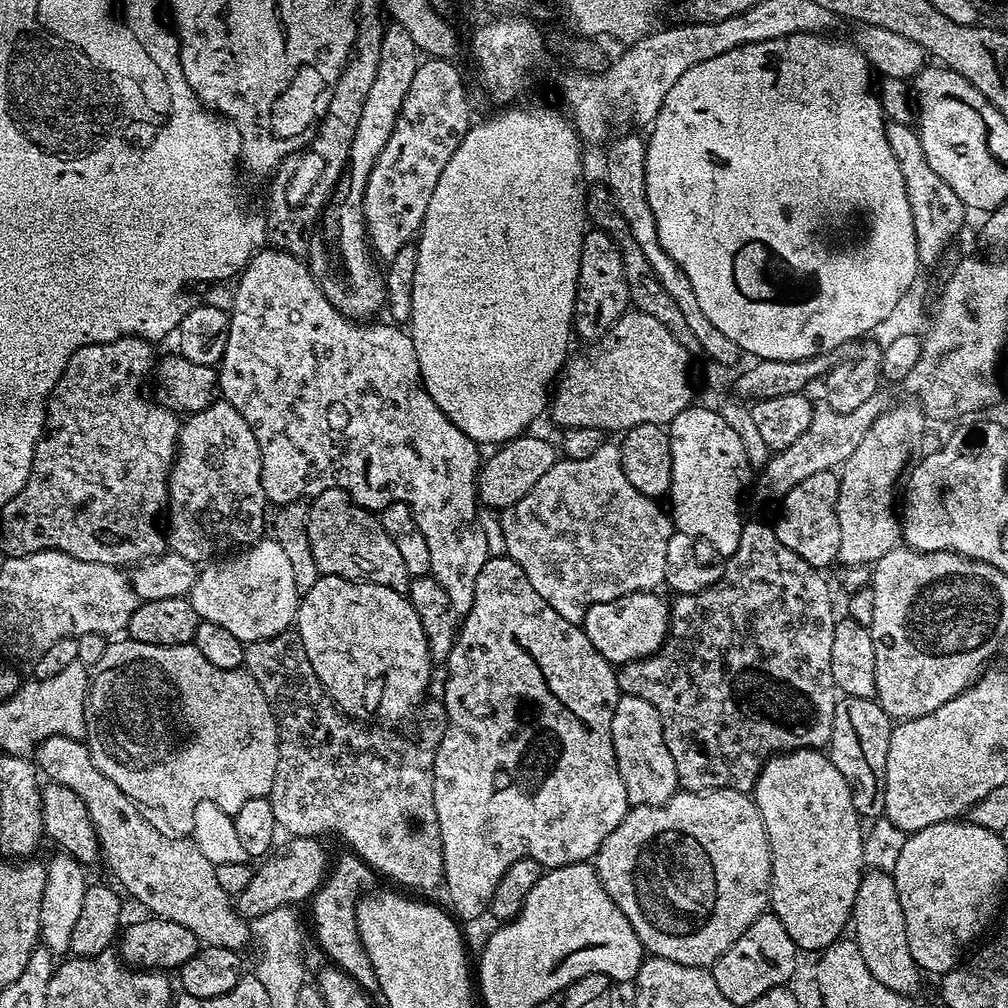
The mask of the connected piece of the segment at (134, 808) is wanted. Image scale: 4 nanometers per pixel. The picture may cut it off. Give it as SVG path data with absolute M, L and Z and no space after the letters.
M51 736L36 745L34 760L39 771L45 777L48 775L47 779L51 783L70 786L70 790L74 790L74 794L78 794L78 798L82 798L82 802L90 814L92 829L96 832L96 841L100 843L100 856L108 863L108 868L112 871L113 878L111 877L111 879L125 893L128 891L142 907L149 908L152 911L149 913L153 917L178 922L178 926L186 926L186 930L191 930L200 939L201 945L209 948L234 948L237 950L249 947L249 921L238 913L234 907L233 897L229 896L226 890L222 890L216 877L216 865L210 863L202 855L202 850L198 850L198 846L193 844L191 839L169 834L159 827L156 829L144 817L147 815L141 811L136 801L131 800L126 794L122 794L122 790L118 790L118 786L114 786L114 782L110 782L110 778L106 778L106 774L102 774L98 770L98 766L94 766L94 758L84 740Z

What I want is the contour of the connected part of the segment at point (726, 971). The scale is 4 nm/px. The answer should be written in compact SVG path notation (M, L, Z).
M770 910L763 912L755 922L745 930L742 938L730 946L711 965L710 971L714 982L718 982L718 990L730 998L737 1006L746 1006L754 1002L754 998L762 998L766 990L785 987L794 971L797 946L786 934L786 926Z

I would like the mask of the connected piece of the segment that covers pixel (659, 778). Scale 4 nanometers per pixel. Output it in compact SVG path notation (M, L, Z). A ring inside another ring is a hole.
M621 695L612 719L612 741L618 774L622 774L622 782L626 782L629 805L658 806L678 791L680 779L674 758L670 758L670 750L666 750L666 738L658 710L654 710L646 698Z

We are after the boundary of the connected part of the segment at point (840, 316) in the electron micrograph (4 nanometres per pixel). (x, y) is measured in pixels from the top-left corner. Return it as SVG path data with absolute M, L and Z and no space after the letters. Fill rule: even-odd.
M803 32L786 38L778 38L770 42L754 42L743 44L741 48L730 50L726 54L718 54L718 58L710 58L682 74L674 86L670 86L670 94L662 102L659 114L656 115L650 131L647 133L646 143L646 198L650 202L650 210L654 210L654 222L658 226L658 240L662 242L662 248L674 262L690 278L690 286L694 286L694 294L698 298L698 306L702 310L704 319L718 326L726 338L730 338L740 348L741 353L752 355L756 360L801 360L810 356L820 356L824 352L836 352L843 349L851 342L859 338L867 337L875 330L878 322L890 313L897 305L898 298L909 289L910 284L918 279L918 270L922 265L918 258L918 246L914 238L914 220L910 214L910 198L906 198L906 182L902 182L902 170L898 170L898 162L894 162L894 150L890 150L890 142L886 142L886 117L880 106L879 95L874 91L873 73L870 71L868 59L862 55L851 43L839 44L836 40L827 40L829 37L814 32Z

